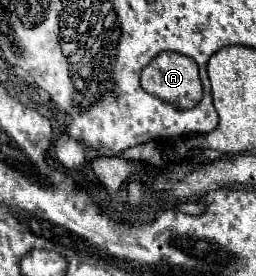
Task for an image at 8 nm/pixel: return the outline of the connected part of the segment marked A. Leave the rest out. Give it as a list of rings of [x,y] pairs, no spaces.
[[[176,52],[158,54],[142,70],[142,88],[178,108],[194,108],[202,98],[196,62]]]

